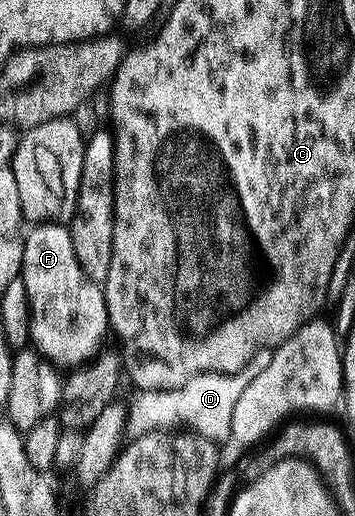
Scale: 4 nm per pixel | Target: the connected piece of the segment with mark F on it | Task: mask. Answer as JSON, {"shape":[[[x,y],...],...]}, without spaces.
{"shape":[[[58,221],[41,222],[30,227],[27,238],[22,239],[23,265],[21,277],[24,280],[27,293],[28,320],[30,322],[29,342],[48,362],[56,367],[75,368],[86,364],[100,353],[104,345],[103,337],[108,337],[109,323],[107,321],[107,301],[103,295],[100,283],[84,274],[81,264],[75,255],[71,243],[71,232],[66,225]]]}

